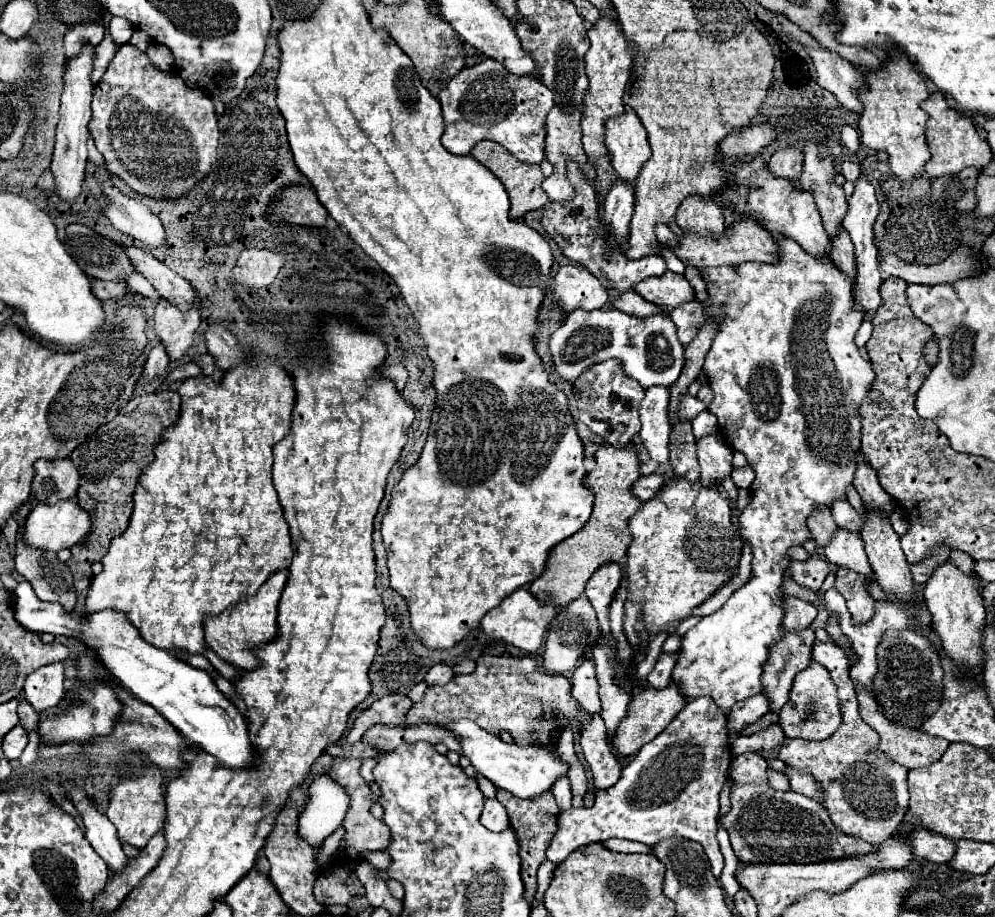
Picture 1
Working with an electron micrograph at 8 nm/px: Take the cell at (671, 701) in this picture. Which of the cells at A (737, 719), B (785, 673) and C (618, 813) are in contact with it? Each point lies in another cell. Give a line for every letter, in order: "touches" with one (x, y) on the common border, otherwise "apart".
A: apart
B: apart
C: touches (662, 729)

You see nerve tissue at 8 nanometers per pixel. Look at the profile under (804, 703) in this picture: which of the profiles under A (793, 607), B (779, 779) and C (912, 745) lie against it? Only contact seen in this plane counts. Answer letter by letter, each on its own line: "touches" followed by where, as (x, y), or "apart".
A: apart
B: apart
C: apart

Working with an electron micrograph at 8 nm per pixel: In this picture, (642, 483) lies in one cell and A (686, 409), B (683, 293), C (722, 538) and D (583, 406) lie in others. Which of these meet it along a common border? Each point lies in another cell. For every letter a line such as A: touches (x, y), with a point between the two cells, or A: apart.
A: apart
B: apart
C: touches (657, 492)
D: apart

